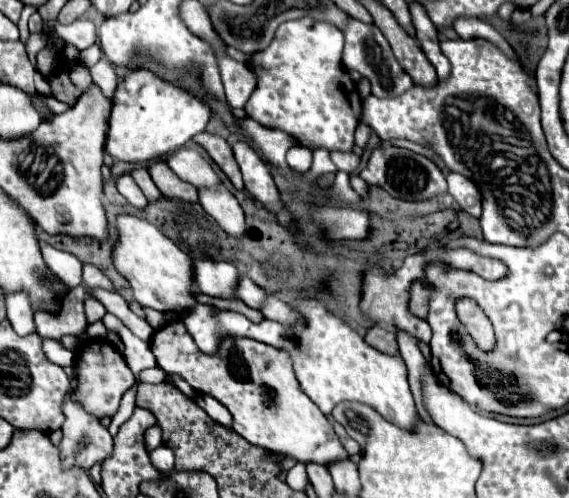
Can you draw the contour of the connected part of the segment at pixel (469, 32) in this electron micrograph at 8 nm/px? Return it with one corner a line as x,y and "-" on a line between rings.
457,17
457,21
453,21
453,29
457,31
457,35
461,39
471,39
471,37
485,37
489,41
493,41
501,51
505,51
509,57
517,57
517,53
513,53
513,47
507,43
507,39
497,33
489,23
481,21
479,17

